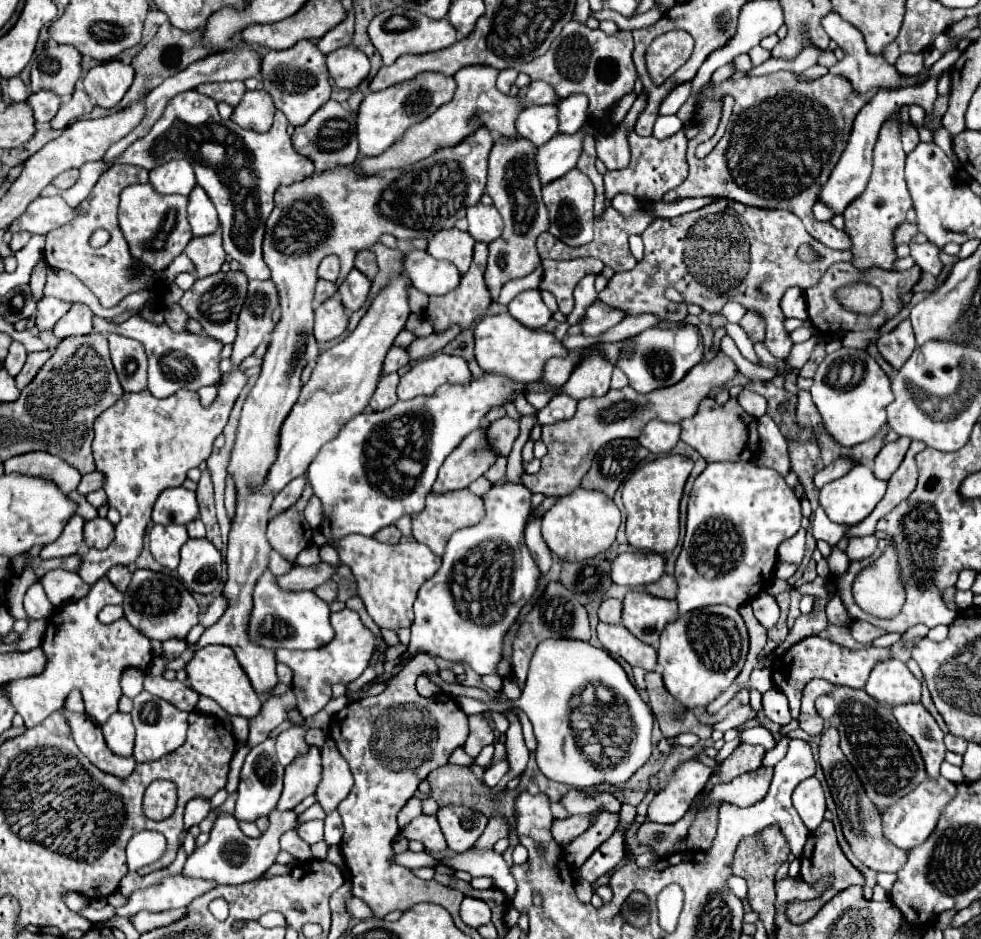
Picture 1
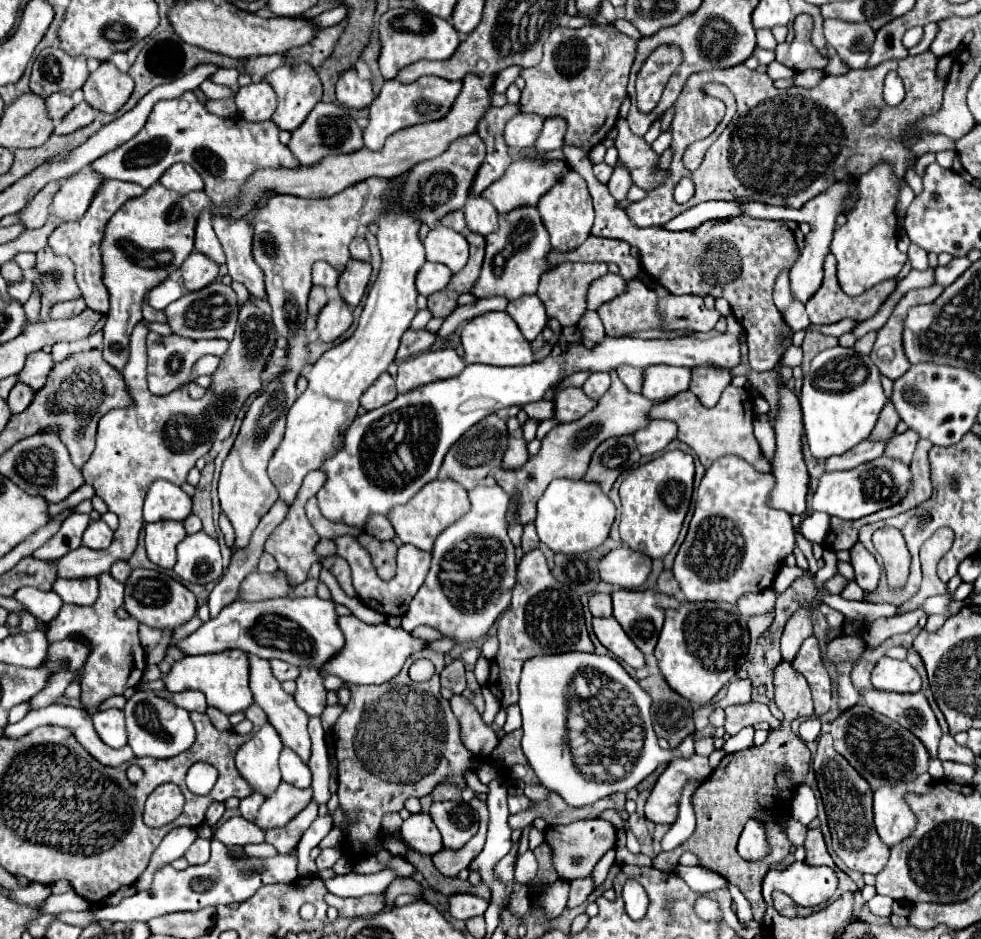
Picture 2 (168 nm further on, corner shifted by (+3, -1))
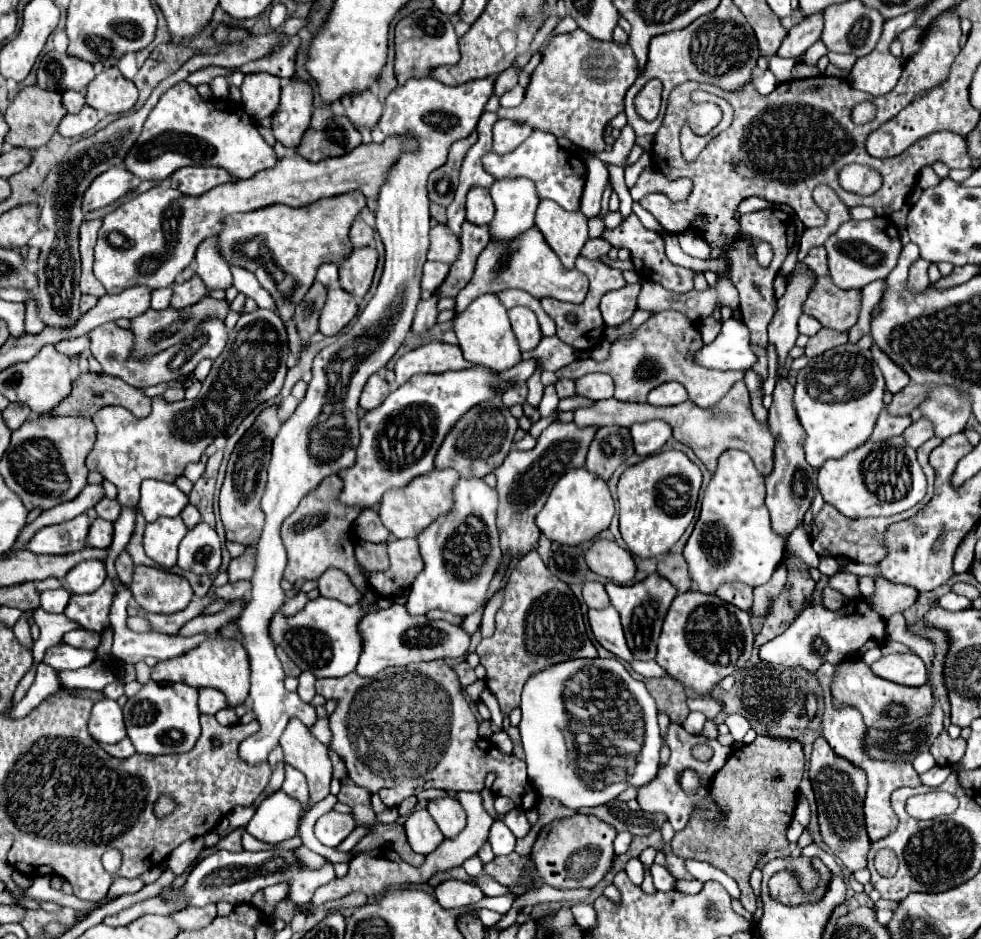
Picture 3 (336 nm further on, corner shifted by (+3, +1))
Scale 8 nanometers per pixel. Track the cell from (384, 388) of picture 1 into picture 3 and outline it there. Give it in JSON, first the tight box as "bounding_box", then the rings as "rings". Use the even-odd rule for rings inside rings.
{"bounding_box":[360,375,390,411],"rings":[[[372,375],[360,395],[360,407],[370,411],[378,407],[388,397],[388,393],[390,393],[390,385],[386,383],[386,379],[380,375]]]}

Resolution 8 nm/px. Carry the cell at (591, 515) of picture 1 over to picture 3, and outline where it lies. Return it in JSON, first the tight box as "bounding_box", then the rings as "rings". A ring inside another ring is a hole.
{"bounding_box":[536,469,614,545],"rings":[[[570,469],[560,481],[554,485],[544,509],[536,517],[536,525],[550,539],[562,545],[580,545],[590,541],[600,531],[608,529],[614,515],[614,499],[608,491],[608,483],[596,473],[588,473],[588,469]]]}

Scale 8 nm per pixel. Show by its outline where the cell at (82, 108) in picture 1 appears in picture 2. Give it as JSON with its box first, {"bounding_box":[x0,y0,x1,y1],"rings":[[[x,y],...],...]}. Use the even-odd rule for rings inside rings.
{"bounding_box":[54,101,96,135],"rings":[[[82,101],[64,119],[60,119],[60,121],[54,123],[54,133],[58,133],[58,135],[72,133],[72,131],[76,131],[76,129],[92,123],[94,117],[96,117],[96,111],[86,101]]]}

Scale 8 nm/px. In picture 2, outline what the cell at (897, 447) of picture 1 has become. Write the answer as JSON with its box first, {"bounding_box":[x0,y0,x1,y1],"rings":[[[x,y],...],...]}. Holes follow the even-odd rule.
{"bounding_box":[884,429,920,463],"rings":[[[910,429],[906,433],[902,433],[902,435],[894,435],[894,437],[888,439],[884,455],[888,455],[890,459],[900,459],[902,463],[910,463],[918,439],[920,437]]]}

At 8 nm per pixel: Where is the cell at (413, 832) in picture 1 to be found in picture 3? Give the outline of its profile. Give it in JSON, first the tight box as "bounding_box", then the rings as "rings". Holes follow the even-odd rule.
{"bounding_box":[404,809,444,855],"rings":[[[426,809],[414,811],[404,823],[404,829],[406,829],[408,843],[414,849],[414,853],[428,855],[444,841],[442,831],[438,829],[438,825],[434,823],[434,819],[430,817]]]}

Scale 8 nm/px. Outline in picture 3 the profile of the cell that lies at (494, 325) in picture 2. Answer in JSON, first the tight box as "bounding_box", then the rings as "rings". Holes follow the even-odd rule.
{"bounding_box":[454,295,520,371],"rings":[[[482,295],[472,301],[466,311],[454,317],[454,331],[458,337],[458,345],[464,351],[464,357],[474,365],[484,365],[492,371],[506,371],[520,363],[520,349],[516,337],[510,327],[510,319],[506,317],[506,307],[500,303],[496,295]]]}

